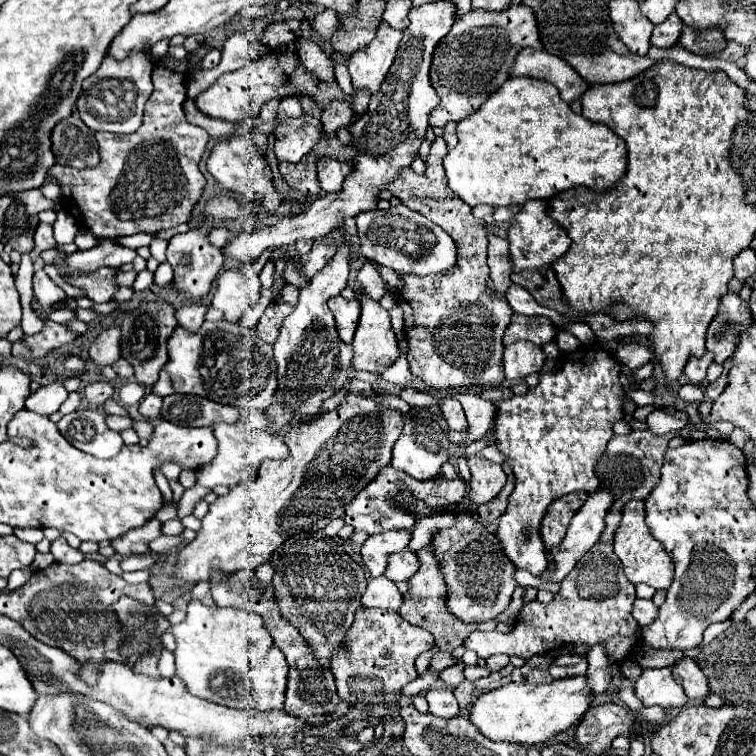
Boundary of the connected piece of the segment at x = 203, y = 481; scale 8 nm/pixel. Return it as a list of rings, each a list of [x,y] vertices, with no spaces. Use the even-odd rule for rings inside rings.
[[[243,422],[215,424],[213,432],[219,442],[219,454],[213,458],[213,464],[207,464],[197,470],[197,484],[207,486],[207,488],[213,488],[217,484],[235,486],[239,482],[253,482],[257,478],[257,470],[259,470],[261,462],[265,462],[269,458],[281,460],[281,458],[287,458],[287,454],[289,454],[283,440],[279,440],[277,436],[273,436],[265,430],[251,430]]]

